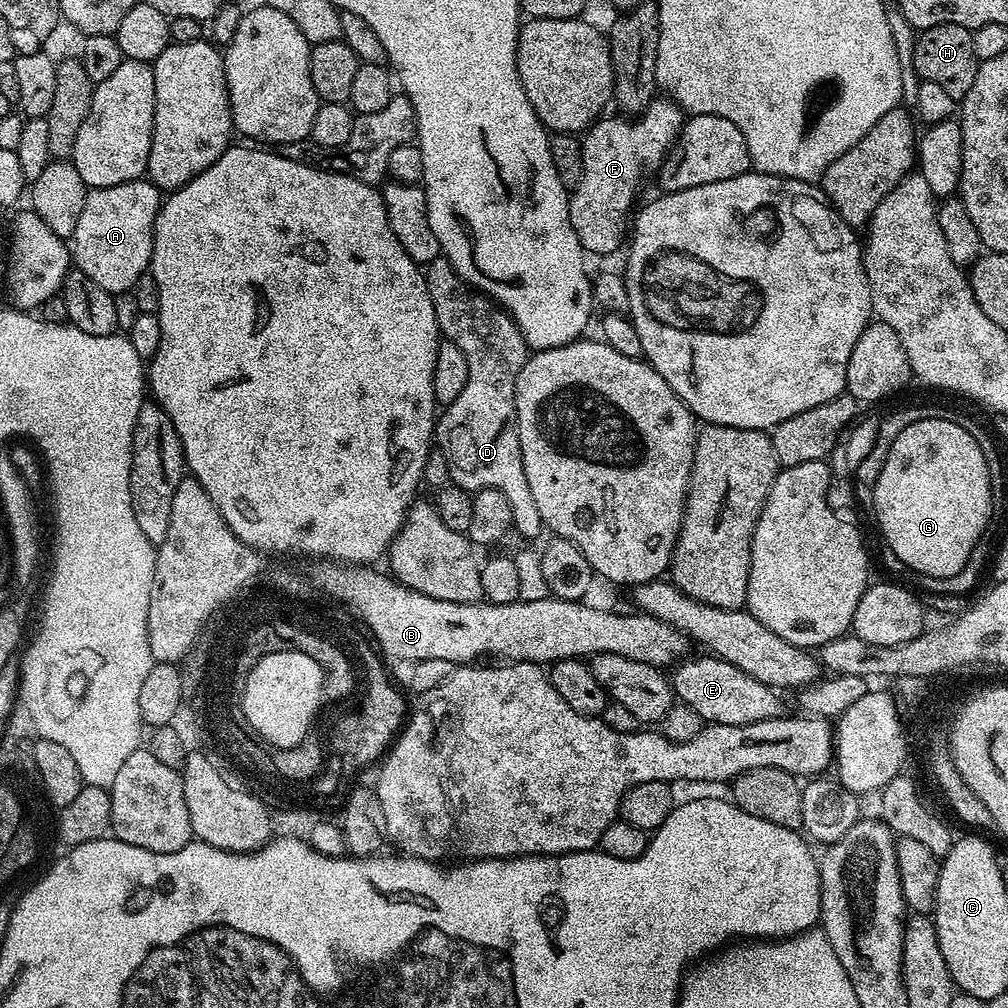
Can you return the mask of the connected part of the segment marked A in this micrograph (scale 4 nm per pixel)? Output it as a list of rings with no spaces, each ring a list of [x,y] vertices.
[[[147,178],[89,190],[86,202],[82,202],[82,214],[78,214],[78,226],[74,226],[70,237],[75,267],[98,282],[102,290],[113,294],[131,292],[138,278],[149,271],[152,235],[161,203],[161,189]]]

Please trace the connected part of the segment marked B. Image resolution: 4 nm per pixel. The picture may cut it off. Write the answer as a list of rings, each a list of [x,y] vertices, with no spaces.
[[[363,566],[354,572],[328,568],[321,576],[323,584],[340,596],[341,605],[349,604],[360,615],[361,622],[380,643],[379,651],[396,660],[441,659],[463,666],[481,658],[499,658],[504,662],[524,660],[527,664],[548,666],[554,660],[591,658],[597,652],[609,652],[664,670],[689,655],[689,638],[653,616],[623,616],[607,607],[591,608],[588,602],[555,598],[521,598],[513,604],[442,602],[413,592],[374,569]]]

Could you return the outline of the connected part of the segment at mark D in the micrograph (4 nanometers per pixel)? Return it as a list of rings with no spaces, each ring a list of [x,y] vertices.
[[[438,259],[426,266],[428,289],[430,298],[434,302],[434,314],[438,318],[440,335],[443,339],[454,342],[458,350],[462,350],[466,358],[466,387],[454,402],[450,402],[439,413],[435,443],[445,455],[448,463],[448,479],[457,488],[465,488],[473,494],[481,488],[497,488],[506,494],[506,502],[512,507],[512,522],[515,535],[525,536],[532,540],[539,532],[545,531],[542,518],[538,514],[538,505],[534,503],[534,494],[530,494],[530,482],[526,482],[526,470],[522,466],[522,450],[518,442],[516,429],[516,383],[518,370],[527,362],[530,349],[518,326],[512,321],[511,316],[489,296],[471,288],[463,278],[457,274],[446,259]]]

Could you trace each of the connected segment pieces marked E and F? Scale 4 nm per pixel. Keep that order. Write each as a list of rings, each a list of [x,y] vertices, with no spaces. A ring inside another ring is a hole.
[[[703,655],[697,660],[688,658],[677,663],[670,672],[675,699],[690,706],[701,721],[708,724],[749,724],[785,715],[786,708],[780,701],[781,693],[777,689],[750,678],[750,674],[738,670],[738,666],[721,660],[719,656]]]
[[[653,98],[635,118],[625,118],[620,114],[615,114],[609,120],[601,118],[583,133],[580,140],[582,178],[578,186],[571,189],[568,209],[570,226],[574,226],[574,234],[578,234],[578,242],[585,253],[608,256],[619,250],[623,240],[625,243],[626,229],[630,224],[628,211],[636,200],[644,163],[648,160],[652,170],[659,169],[686,119],[684,109],[675,100],[663,99]]]

